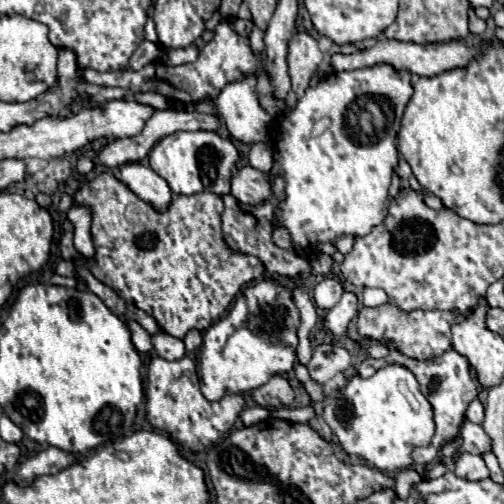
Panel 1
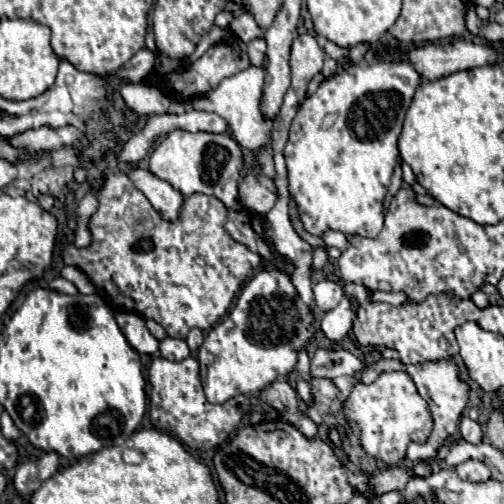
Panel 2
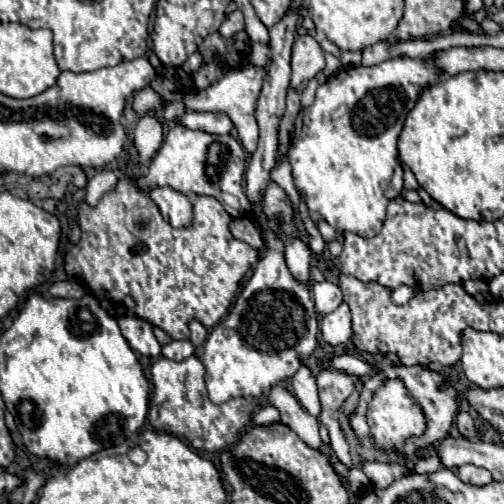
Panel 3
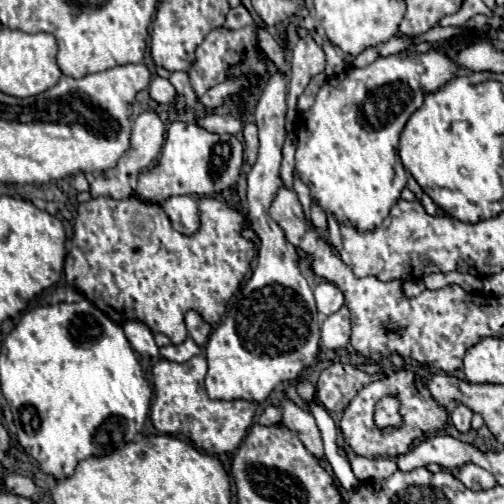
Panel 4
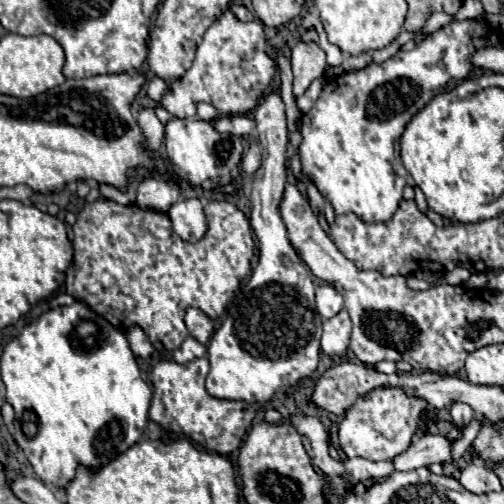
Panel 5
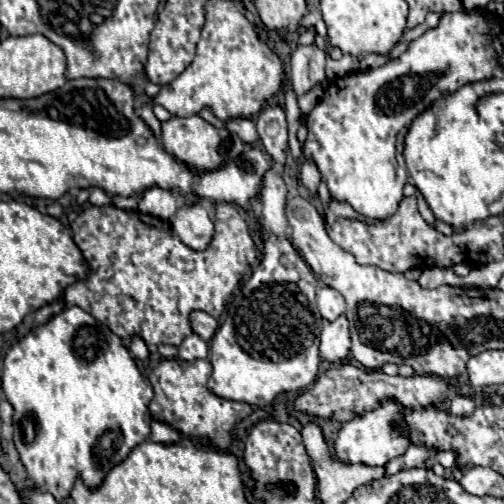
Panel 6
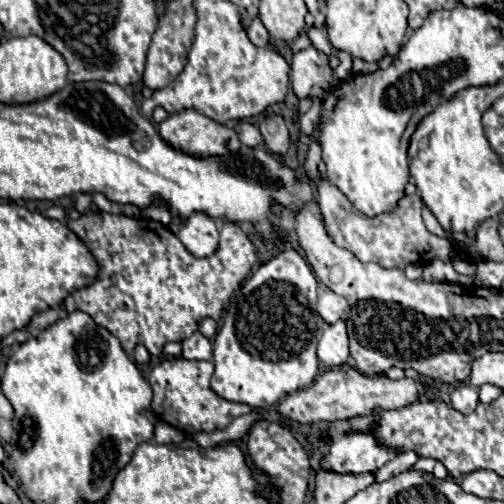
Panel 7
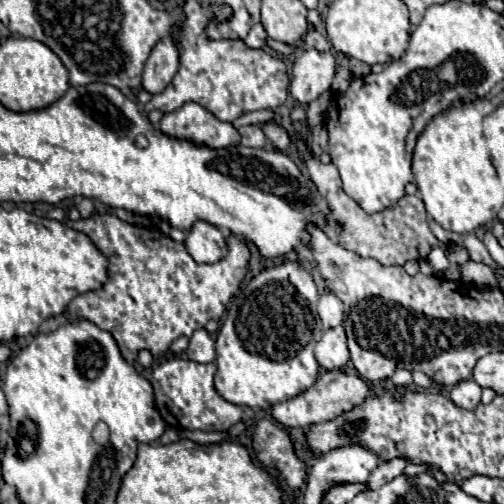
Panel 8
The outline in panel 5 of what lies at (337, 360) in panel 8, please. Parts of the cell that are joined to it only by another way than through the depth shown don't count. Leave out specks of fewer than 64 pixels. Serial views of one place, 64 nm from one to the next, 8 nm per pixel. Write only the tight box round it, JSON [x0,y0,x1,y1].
[322,310,350,358]

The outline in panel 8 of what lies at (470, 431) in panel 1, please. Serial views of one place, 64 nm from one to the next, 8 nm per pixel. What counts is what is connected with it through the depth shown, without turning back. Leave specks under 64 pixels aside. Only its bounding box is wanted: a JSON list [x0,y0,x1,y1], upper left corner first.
[450,380,482,410]

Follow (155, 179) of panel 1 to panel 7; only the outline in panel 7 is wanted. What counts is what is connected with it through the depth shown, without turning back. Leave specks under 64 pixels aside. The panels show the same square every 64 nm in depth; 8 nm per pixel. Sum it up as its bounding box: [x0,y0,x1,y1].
[178,212,220,258]

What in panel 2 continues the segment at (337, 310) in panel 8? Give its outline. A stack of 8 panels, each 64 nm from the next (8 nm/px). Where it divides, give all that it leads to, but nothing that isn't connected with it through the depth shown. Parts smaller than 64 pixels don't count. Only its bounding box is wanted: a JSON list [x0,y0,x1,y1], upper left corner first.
[314,280,344,312]

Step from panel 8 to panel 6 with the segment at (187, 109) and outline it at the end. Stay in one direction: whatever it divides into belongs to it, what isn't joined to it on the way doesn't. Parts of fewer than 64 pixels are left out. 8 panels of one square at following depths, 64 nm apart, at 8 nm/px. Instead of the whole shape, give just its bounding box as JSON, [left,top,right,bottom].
[160,114,242,170]

